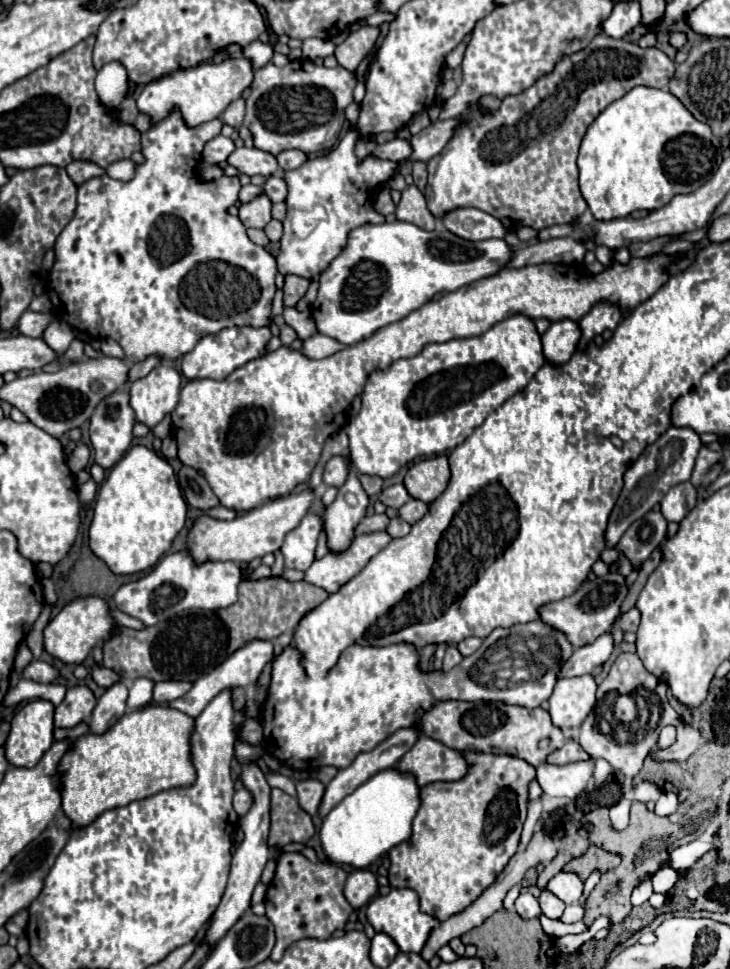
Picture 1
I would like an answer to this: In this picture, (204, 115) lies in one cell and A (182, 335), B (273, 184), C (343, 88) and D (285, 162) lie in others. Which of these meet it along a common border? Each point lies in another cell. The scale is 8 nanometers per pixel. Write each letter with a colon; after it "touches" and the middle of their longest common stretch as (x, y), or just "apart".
A: touches (183, 120)
B: apart
C: touches (252, 79)
D: apart

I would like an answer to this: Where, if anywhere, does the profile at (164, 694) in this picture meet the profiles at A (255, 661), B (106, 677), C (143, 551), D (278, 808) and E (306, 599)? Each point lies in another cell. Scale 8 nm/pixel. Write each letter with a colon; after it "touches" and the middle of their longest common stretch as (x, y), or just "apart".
A: touches (181, 696)
B: apart
C: apart
D: apart
E: touches (174, 680)

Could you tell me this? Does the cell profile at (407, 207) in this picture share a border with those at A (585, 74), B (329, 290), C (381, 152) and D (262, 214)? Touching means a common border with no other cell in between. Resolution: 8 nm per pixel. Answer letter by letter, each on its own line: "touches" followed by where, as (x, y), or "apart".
A: touches (427, 206)
B: touches (417, 225)
C: apart
D: apart

